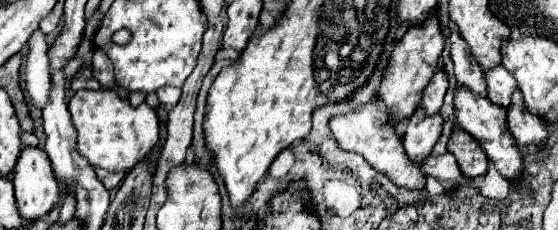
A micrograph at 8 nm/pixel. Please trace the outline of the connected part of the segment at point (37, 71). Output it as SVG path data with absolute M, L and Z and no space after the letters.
M35 30L27 42L27 64L25 64L25 86L33 104L43 110L49 104L53 80L49 72L49 44L41 30Z

